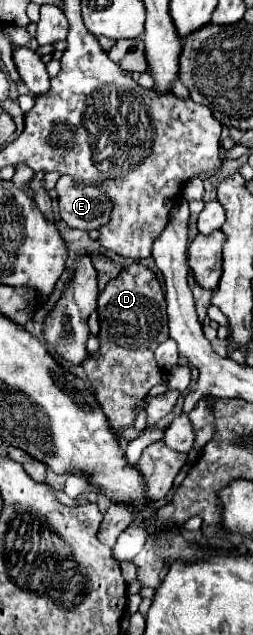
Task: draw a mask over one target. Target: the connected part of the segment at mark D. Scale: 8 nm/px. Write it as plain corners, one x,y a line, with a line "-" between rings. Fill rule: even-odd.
133,263
111,278
99,296
99,340
101,350
89,354
83,370
93,386
93,396
115,434
135,422
135,408
157,384
167,384
167,374
155,362
155,348
169,338
165,320
163,288
153,270

